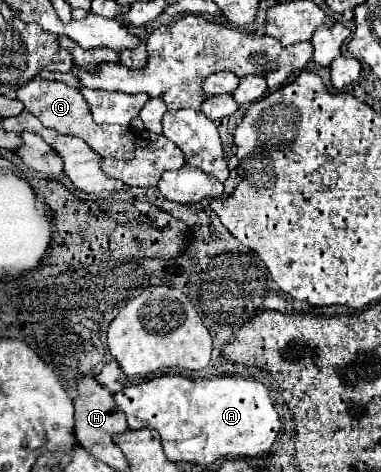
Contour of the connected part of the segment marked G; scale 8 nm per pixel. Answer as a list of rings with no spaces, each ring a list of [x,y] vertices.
[[[34,77],[26,85],[22,85],[16,91],[16,97],[26,105],[30,113],[34,113],[44,127],[50,127],[62,135],[74,135],[84,139],[100,157],[114,157],[114,159],[132,159],[134,157],[134,143],[136,143],[136,133],[128,127],[120,125],[98,125],[92,119],[92,113],[78,89],[68,87],[62,81],[48,81],[42,77]]]

